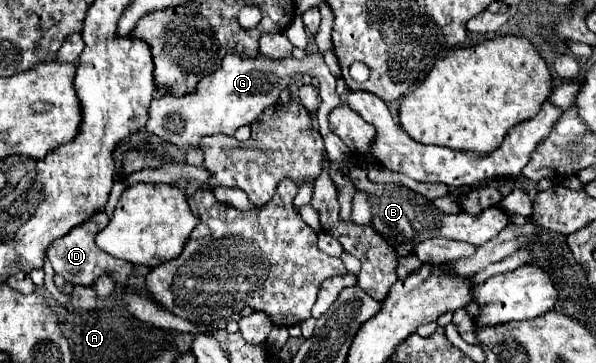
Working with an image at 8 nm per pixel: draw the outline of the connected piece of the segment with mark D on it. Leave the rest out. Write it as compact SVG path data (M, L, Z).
M100 212L96 214L96 218L92 218L92 222L86 222L84 226L78 226L74 230L70 230L64 238L56 240L50 248L48 248L48 260L52 262L54 266L54 272L60 274L66 282L70 284L80 284L80 286L92 286L92 282L98 278L98 276L110 276L114 282L124 282L130 274L132 274L132 264L126 262L126 260L120 260L120 258L114 258L106 252L102 252L96 242L94 242L94 236L108 224L108 216L106 212Z

